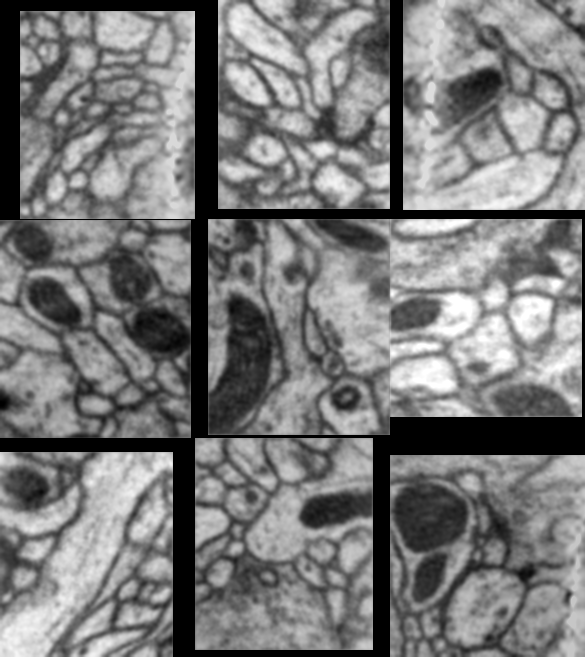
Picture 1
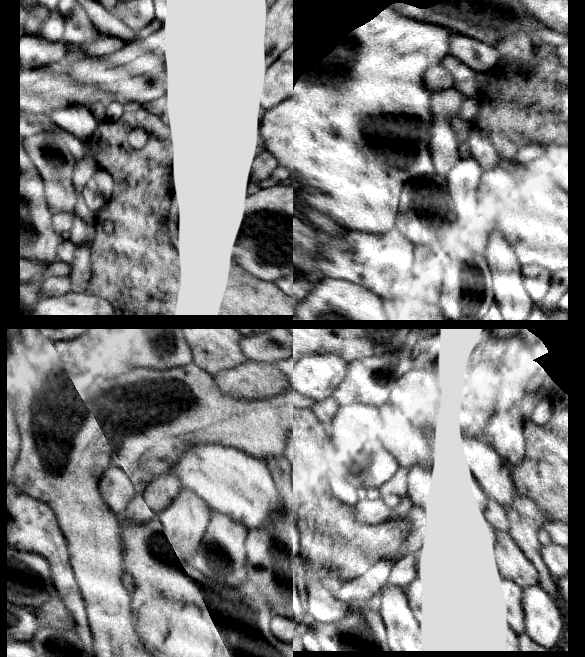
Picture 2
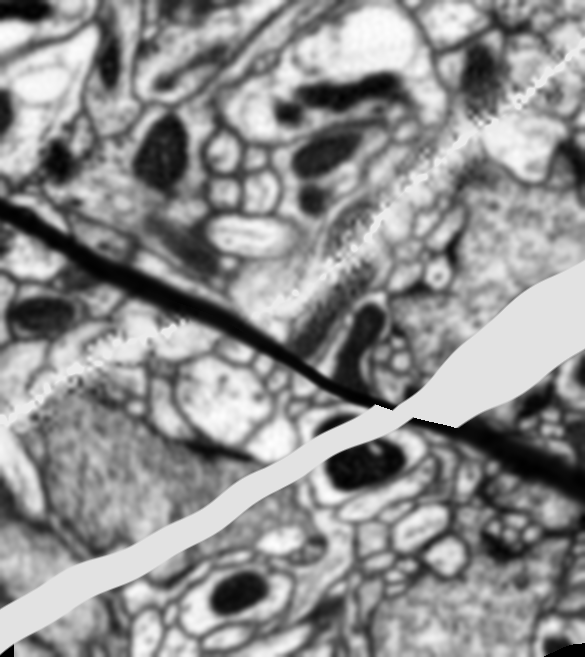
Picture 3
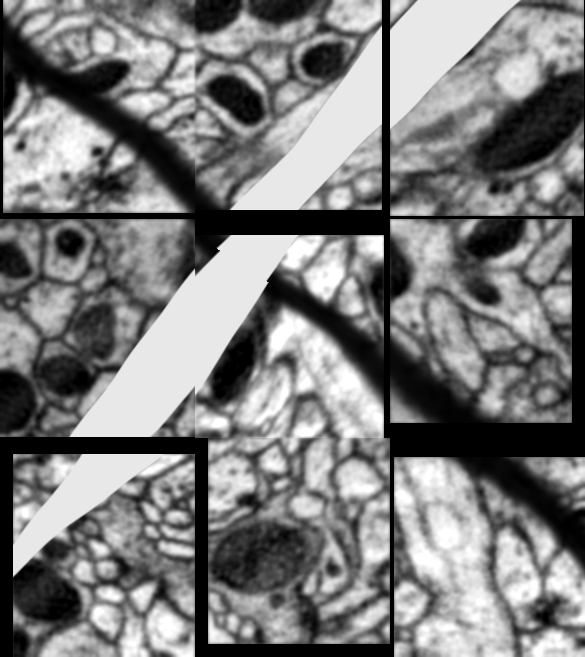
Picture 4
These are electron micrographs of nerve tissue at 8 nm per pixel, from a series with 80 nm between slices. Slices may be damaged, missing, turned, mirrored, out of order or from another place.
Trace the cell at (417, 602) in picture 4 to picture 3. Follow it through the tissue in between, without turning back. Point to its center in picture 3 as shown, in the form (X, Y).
(362, 509)

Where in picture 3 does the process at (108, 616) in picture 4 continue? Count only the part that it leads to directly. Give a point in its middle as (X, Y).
(147, 631)

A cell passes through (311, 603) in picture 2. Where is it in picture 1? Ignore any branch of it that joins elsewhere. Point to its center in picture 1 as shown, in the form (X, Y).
(336, 37)

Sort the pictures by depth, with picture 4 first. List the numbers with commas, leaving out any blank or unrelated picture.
4, 1, 2, 3

